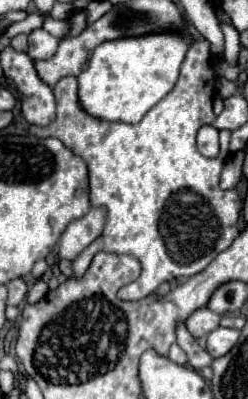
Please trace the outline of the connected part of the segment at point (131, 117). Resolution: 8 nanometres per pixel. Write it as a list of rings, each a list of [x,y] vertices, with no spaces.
[[[181,29],[101,43],[93,51],[89,67],[77,77],[81,107],[107,121],[139,123],[175,87],[181,63],[191,45],[193,37]]]

